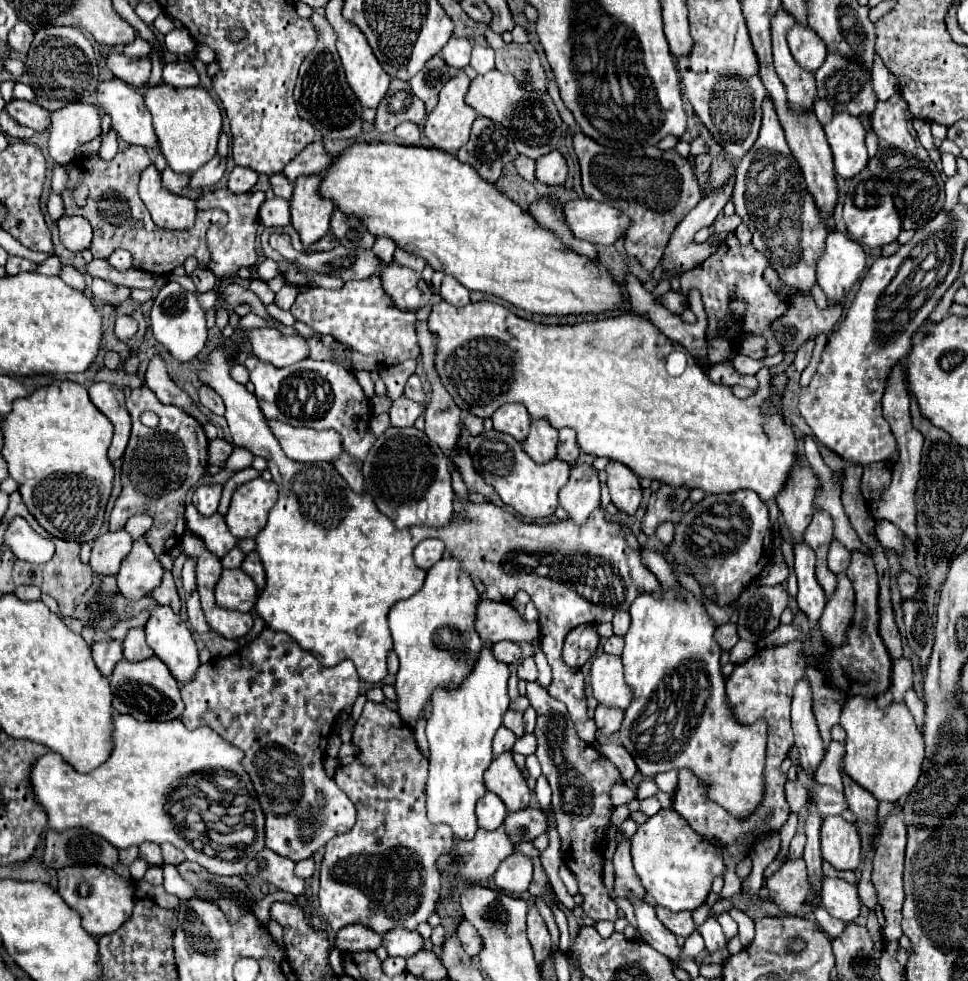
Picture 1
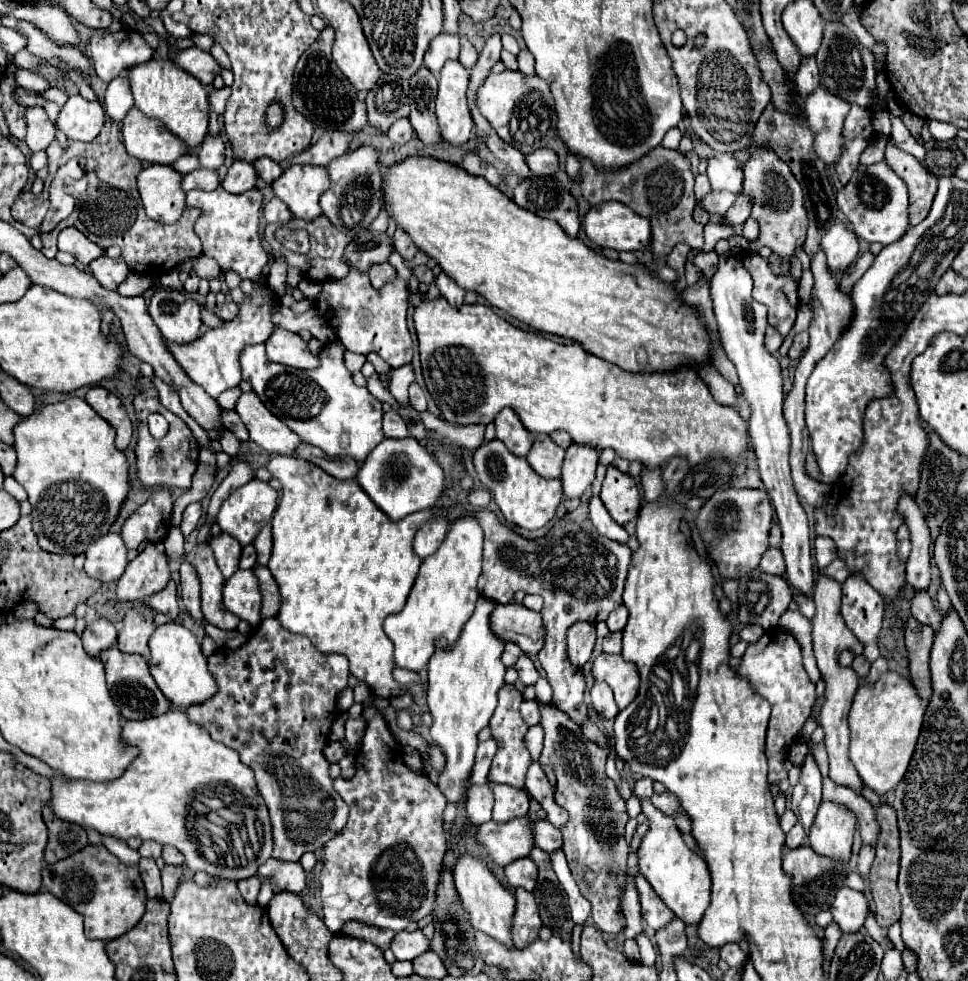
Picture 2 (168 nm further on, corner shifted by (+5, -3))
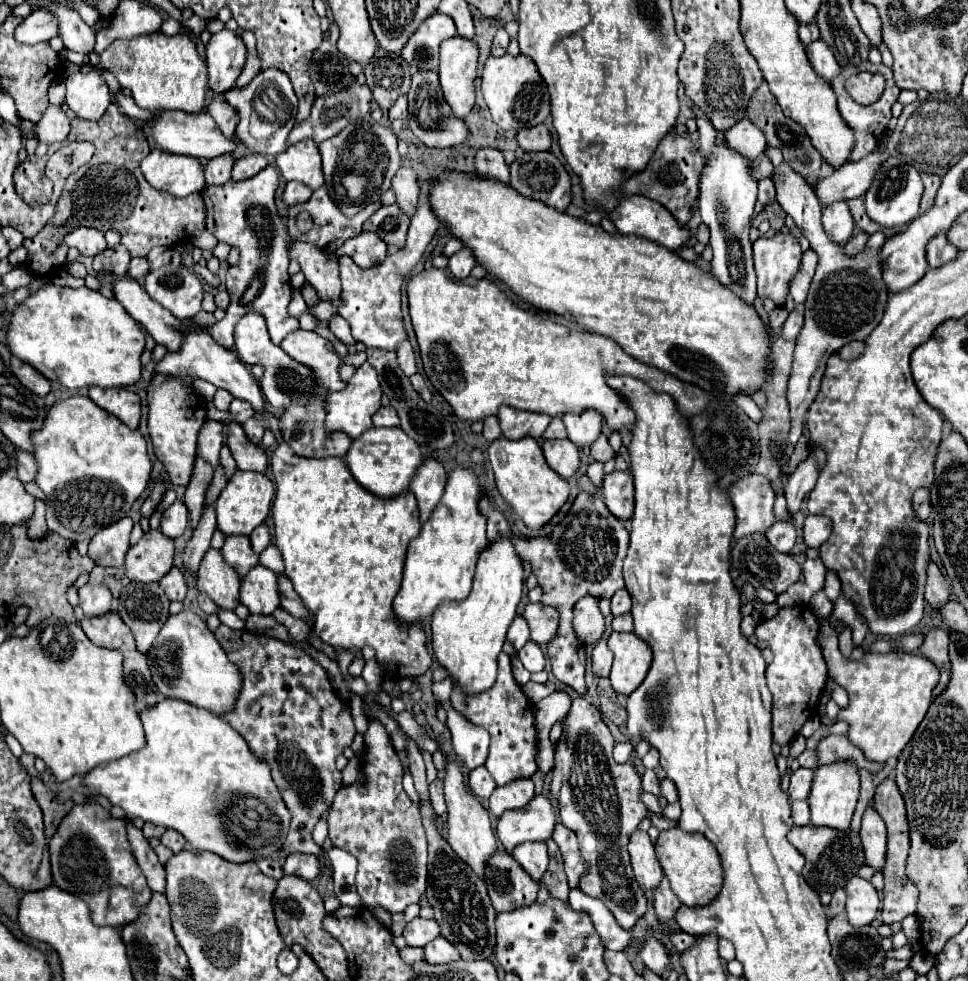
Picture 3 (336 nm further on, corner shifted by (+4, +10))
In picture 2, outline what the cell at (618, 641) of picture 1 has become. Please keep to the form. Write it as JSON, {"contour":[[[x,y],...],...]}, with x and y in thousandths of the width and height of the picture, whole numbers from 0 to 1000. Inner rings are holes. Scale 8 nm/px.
{"contour":[[[628,645],[622,653],[624,666],[640,666],[643,664],[643,645]]]}

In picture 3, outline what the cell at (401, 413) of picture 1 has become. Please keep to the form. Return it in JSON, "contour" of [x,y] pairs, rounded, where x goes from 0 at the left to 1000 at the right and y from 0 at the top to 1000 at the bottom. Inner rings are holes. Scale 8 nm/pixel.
{"contour":[[[396,414],[385,422],[385,434],[412,434],[412,424],[408,416]]]}

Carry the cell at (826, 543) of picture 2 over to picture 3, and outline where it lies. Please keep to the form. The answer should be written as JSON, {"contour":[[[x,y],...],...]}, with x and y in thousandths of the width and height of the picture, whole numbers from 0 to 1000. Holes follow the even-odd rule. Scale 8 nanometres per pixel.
{"contour":[[[836,524],[836,526],[832,528],[830,552],[832,552],[836,559],[846,559],[846,555],[850,555],[856,546],[858,546],[858,530],[856,530],[854,526]]]}

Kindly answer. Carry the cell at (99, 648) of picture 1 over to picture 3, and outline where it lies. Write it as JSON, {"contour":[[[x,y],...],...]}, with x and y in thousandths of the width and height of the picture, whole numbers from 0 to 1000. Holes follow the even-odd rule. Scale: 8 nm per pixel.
{"contour":[[[90,593],[86,599],[82,599],[82,616],[88,628],[104,628],[115,624],[115,614],[117,614],[117,608],[113,599],[106,595]]]}

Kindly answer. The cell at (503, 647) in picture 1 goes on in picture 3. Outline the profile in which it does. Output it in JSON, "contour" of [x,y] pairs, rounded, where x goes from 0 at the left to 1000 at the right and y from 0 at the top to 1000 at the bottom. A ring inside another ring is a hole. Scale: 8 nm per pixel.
{"contour":[[[534,628],[530,632],[530,636],[526,638],[526,644],[524,644],[524,650],[530,654],[532,663],[538,663],[542,659],[542,654],[549,650],[549,642],[546,642],[546,636],[540,628]]]}

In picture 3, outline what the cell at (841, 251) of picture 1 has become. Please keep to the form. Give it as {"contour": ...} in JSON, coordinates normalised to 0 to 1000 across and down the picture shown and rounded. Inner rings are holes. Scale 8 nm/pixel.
{"contour":[[[861,206],[850,214],[850,234],[865,249],[873,249],[881,239],[881,222],[875,208]]]}

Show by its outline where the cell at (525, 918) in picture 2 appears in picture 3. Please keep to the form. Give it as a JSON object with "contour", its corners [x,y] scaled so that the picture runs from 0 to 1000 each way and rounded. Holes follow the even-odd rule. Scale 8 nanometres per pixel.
{"contour":[[[515,866],[507,871],[501,891],[503,909],[513,930],[526,930],[553,919],[557,901],[549,897],[528,871]]]}

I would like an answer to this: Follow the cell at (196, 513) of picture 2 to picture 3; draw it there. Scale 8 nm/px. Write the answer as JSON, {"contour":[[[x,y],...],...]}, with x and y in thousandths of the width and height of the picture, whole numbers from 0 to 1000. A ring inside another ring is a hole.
{"contour":[[[181,510],[166,528],[166,542],[175,548],[185,548],[195,532],[195,522],[187,510]]]}

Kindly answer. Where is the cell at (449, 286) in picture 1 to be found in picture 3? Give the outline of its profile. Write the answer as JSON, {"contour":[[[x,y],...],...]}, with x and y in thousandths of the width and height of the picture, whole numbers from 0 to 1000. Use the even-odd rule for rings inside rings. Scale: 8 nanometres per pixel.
{"contour":[[[476,253],[472,259],[464,263],[464,275],[472,285],[480,285],[491,269],[491,259],[485,253]]]}

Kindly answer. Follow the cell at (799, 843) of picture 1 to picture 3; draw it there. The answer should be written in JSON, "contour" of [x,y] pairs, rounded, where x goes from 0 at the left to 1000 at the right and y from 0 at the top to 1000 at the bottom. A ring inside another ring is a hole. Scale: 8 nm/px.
{"contour":[[[819,815],[819,836],[821,842],[834,842],[836,840],[836,818],[834,815]]]}

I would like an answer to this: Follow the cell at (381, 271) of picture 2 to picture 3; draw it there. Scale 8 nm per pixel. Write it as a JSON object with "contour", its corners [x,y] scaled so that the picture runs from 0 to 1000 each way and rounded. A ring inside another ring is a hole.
{"contour":[[[373,236],[367,243],[358,245],[346,258],[347,261],[358,259],[373,273],[383,273],[385,269],[392,269],[396,261],[400,261],[400,249],[396,249],[387,236]]]}

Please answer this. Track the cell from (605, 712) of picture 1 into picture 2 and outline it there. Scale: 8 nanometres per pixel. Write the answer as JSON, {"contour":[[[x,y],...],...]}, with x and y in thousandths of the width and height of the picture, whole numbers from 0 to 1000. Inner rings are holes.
{"contour":[[[614,696],[612,698],[612,704],[610,704],[610,710],[612,710],[612,721],[614,725],[624,731],[624,733],[634,733],[638,729],[638,721],[634,717],[634,710],[630,706],[630,702],[624,698],[624,696]]]}

